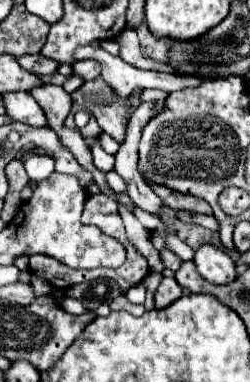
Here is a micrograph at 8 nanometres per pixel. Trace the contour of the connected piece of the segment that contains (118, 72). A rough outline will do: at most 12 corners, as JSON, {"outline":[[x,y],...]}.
{"outline":[[81,47],[75,61],[95,57],[111,91],[153,87],[167,93],[199,85],[199,77],[145,71],[101,47]]}

